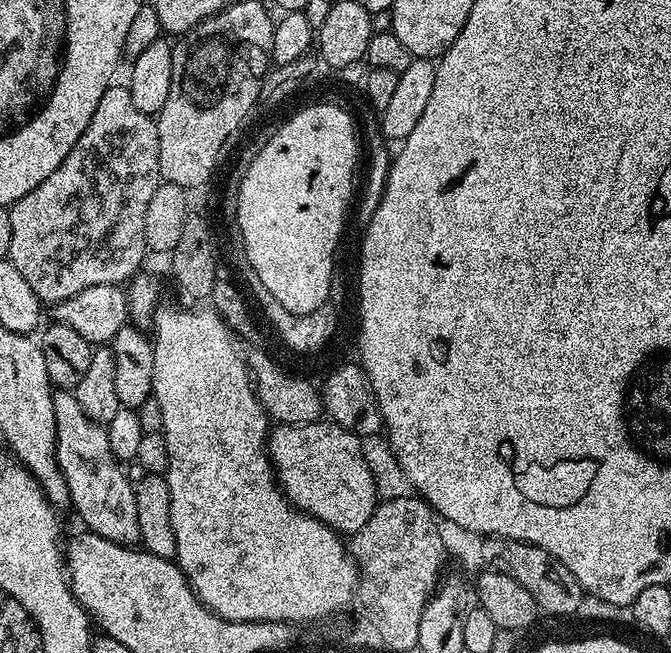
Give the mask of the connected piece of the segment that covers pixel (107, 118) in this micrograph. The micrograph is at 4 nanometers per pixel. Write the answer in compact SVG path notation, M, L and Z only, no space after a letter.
M110 86L106 94L102 94L94 118L90 118L86 130L82 130L82 138L74 142L58 170L10 208L7 259L18 266L18 274L30 282L30 290L34 290L36 297L48 306L74 298L74 294L90 286L123 285L124 280L131 281L144 260L144 252L149 251L144 237L146 210L150 207L150 198L154 198L154 190L158 190L162 183L158 130L155 119L134 106L128 87L116 87Z

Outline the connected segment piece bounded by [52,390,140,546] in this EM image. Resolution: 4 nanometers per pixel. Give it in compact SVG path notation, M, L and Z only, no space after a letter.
M53 391L54 418L56 419L56 461L68 487L71 507L76 507L87 531L98 534L110 542L125 546L140 544L138 506L134 506L136 489L133 481L123 472L121 461L110 450L110 438L105 425L89 418L86 410L78 406L75 391Z

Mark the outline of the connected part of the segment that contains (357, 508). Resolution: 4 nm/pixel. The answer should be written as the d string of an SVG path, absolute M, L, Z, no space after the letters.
M324 418L312 424L276 424L268 434L268 457L272 459L280 489L299 512L318 518L336 532L351 534L362 530L362 526L370 522L370 514L374 514L378 503L376 480L372 477L372 468L360 444L363 444L361 437L352 429L343 428Z

